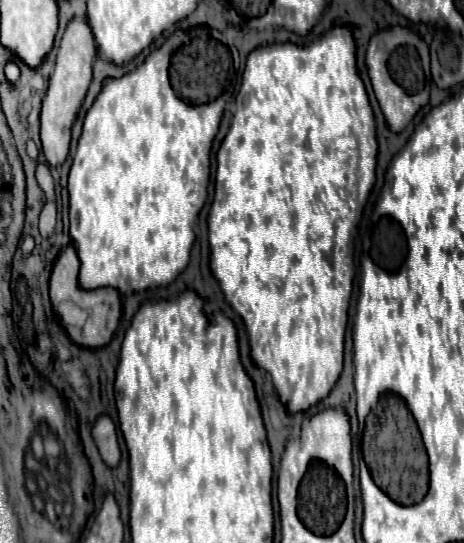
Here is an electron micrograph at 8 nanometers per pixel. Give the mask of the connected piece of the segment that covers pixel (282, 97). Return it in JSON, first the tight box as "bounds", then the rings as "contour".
{"bounds":[208,26,378,412],"contour":[[[332,26],[328,32],[316,38],[314,44],[304,44],[304,46],[296,46],[290,42],[266,44],[248,54],[242,74],[240,94],[236,98],[234,120],[216,154],[216,162],[218,162],[216,192],[214,192],[214,202],[212,202],[212,210],[208,218],[208,240],[210,240],[210,250],[212,250],[210,264],[212,264],[216,278],[220,280],[220,286],[224,290],[228,304],[242,316],[248,328],[252,360],[260,368],[270,372],[276,394],[288,406],[290,412],[308,410],[310,406],[326,398],[342,372],[342,352],[344,352],[342,344],[344,344],[344,332],[346,332],[346,322],[348,322],[352,276],[354,276],[353,234],[363,206],[374,186],[376,154],[378,154],[378,140],[376,140],[374,112],[372,112],[364,82],[356,68],[356,40],[352,36],[350,26]]]}

